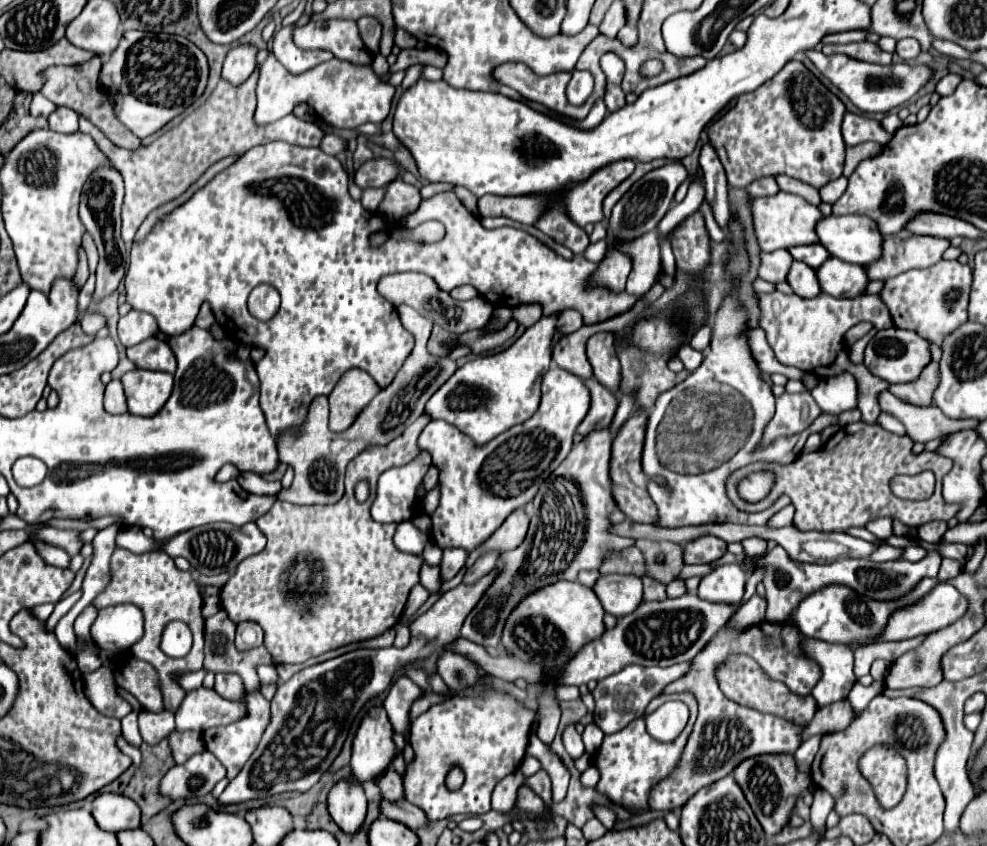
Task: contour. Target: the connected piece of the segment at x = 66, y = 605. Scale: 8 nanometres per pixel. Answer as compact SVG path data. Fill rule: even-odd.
M81 589L73 593L73 595L69 595L69 597L63 597L57 605L55 605L55 611L51 613L51 617L47 619L47 629L55 629L55 625L57 625L57 621L75 605L75 601L78 601L81 597Z

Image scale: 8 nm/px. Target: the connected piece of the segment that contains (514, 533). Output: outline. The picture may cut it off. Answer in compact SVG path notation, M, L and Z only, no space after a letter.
M517 509L513 511L505 525L501 525L493 537L487 539L485 545L479 545L477 549L472 551L466 561L466 568L471 567L475 561L487 551L497 551L497 553L505 553L505 551L511 551L515 549L523 539L525 539L525 533L527 533L527 527L529 527L529 515L525 513L525 509Z

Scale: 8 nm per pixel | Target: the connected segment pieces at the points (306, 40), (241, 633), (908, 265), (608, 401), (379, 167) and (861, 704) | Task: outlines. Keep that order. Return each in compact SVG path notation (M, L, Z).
M327 19L327 21L313 21L307 23L301 29L295 29L295 43L301 49L322 49L331 51L339 59L349 59L351 63L371 63L371 53L363 45L359 37L359 29L353 21L341 21L341 19Z
M244 621L237 625L235 645L239 651L247 651L263 644L264 633L260 625Z
M911 235L907 239L889 237L883 243L883 257L875 265L867 265L871 279L893 279L909 269L925 269L943 259L943 253L951 247L949 239L931 235Z
M593 377L587 379L585 385L591 391L591 409L583 423L579 425L577 433L587 435L591 431L609 429L617 411L617 397L609 389L603 389L603 385L599 385L599 381L595 381Z
M369 159L355 173L359 187L385 187L387 181L397 179L397 163L393 159Z
M857 681L847 699L851 701L851 705L855 705L855 711L859 715L869 705L869 701L881 693L881 689L883 689L883 683L879 683L879 681L873 681L873 685L869 685L869 687L865 687Z

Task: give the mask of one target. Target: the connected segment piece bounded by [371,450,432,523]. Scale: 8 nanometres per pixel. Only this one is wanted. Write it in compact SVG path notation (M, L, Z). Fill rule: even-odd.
M422 450L413 462L385 471L379 477L371 517L381 523L409 521L415 515L417 485L421 483L431 464L430 454Z

